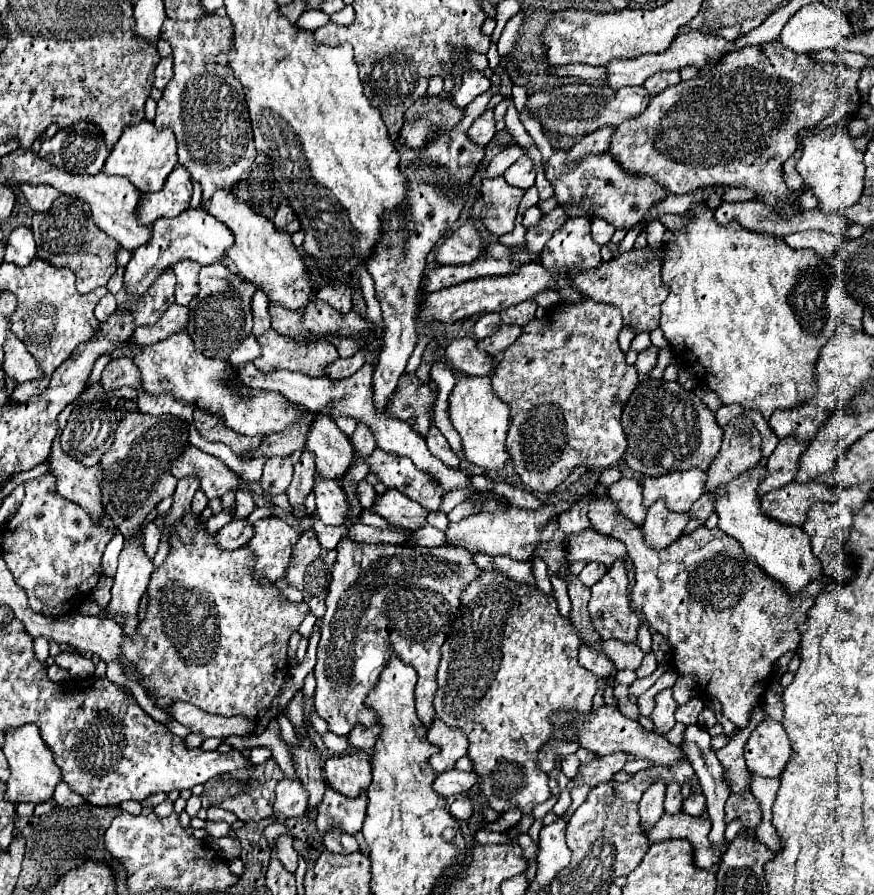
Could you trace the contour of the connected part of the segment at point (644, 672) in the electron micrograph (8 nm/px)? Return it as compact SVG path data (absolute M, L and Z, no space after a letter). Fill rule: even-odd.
M652 652L645 654L640 667L636 670L637 678L651 675L658 667L658 662Z

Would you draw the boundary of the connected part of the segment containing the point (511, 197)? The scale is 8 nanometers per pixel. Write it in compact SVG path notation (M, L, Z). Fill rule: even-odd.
M497 176L485 178L481 184L481 192L485 202L489 204L489 208L481 214L487 230L497 236L511 232L525 191L507 184L503 176Z

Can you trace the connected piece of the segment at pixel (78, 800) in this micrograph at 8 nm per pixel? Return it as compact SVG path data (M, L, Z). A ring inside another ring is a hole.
M59 782L59 786L55 788L53 798L55 798L55 802L57 802L59 806L63 806L63 808L71 808L71 806L83 806L83 804L87 804L87 800L85 800L81 794L69 790L69 786L67 786L65 782Z

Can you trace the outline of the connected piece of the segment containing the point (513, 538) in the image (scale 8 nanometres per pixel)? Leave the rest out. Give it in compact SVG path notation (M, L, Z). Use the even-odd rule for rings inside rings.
M557 502L551 506L543 506L539 510L523 510L523 508L511 508L511 510L495 510L495 514L473 514L463 518L461 522L451 522L447 528L447 544L463 546L471 552L483 552L491 556L509 556L513 560L527 560L535 546L539 544L539 526L547 522L547 518L559 516L563 510L569 508L569 502Z

